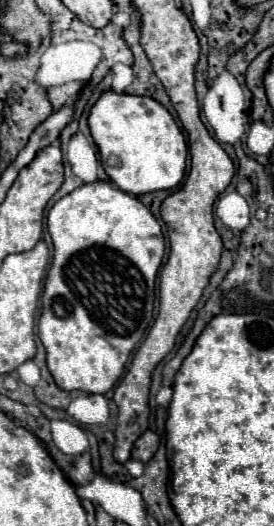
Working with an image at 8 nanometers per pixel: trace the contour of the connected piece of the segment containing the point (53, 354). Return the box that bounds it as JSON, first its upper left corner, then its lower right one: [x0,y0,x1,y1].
[38,180,166,394]

